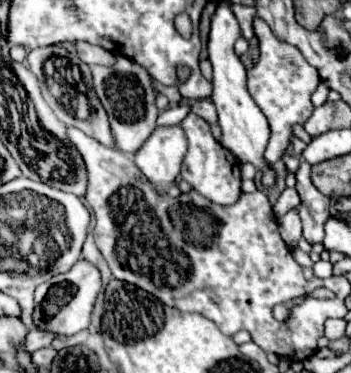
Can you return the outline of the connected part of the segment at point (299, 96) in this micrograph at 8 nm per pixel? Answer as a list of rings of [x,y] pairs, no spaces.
[[[254,19],[254,33],[260,41],[260,61],[254,69],[248,71],[248,89],[256,105],[262,105],[262,113],[266,115],[270,123],[270,141],[266,147],[266,163],[276,163],[280,155],[286,151],[290,139],[292,139],[292,125],[304,123],[312,111],[314,105],[310,101],[312,93],[316,91],[320,77],[318,71],[304,59],[300,49],[284,41],[278,41],[272,33],[272,29],[262,19]]]

